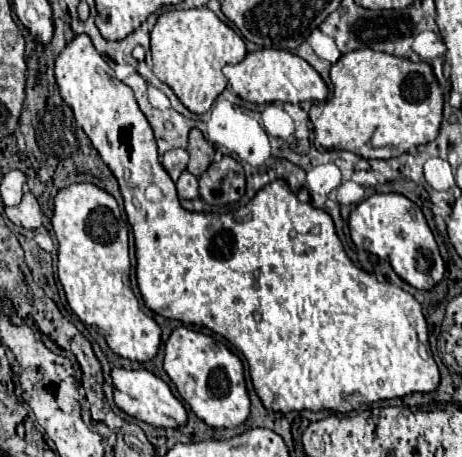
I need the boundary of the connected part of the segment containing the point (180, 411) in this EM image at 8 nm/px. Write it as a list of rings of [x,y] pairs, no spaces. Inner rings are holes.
[[[111,368],[113,380],[113,400],[119,410],[125,414],[147,422],[157,428],[177,428],[187,422],[187,412],[183,404],[173,396],[171,388],[149,370],[127,370],[127,368]]]

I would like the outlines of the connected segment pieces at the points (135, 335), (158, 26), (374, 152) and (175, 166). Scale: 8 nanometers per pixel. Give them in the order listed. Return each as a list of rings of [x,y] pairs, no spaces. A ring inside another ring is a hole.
[[[71,184],[69,188],[59,190],[59,194],[55,196],[55,214],[51,222],[59,242],[59,266],[57,266],[59,282],[63,284],[71,310],[79,316],[83,324],[97,326],[99,332],[105,336],[109,348],[121,358],[137,362],[153,360],[161,346],[161,328],[153,318],[143,314],[131,290],[128,224],[121,218],[117,200],[105,190],[97,188],[95,184]]]
[[[203,6],[163,12],[151,30],[151,54],[153,74],[165,82],[191,112],[205,114],[227,86],[221,68],[229,62],[241,62],[247,50],[243,38],[231,26],[221,22],[215,12]]]
[[[371,48],[353,50],[343,54],[341,60],[331,66],[331,82],[333,96],[323,104],[313,104],[309,110],[317,148],[349,150],[367,160],[387,160],[437,138],[443,118],[443,88],[439,86],[429,62],[411,62]]]
[[[173,148],[169,152],[165,152],[161,156],[161,164],[163,168],[167,170],[167,174],[177,182],[177,178],[181,176],[181,172],[187,168],[187,162],[189,162],[189,156],[183,148]]]

